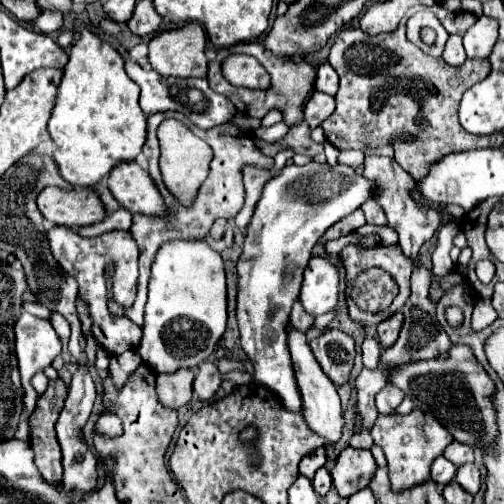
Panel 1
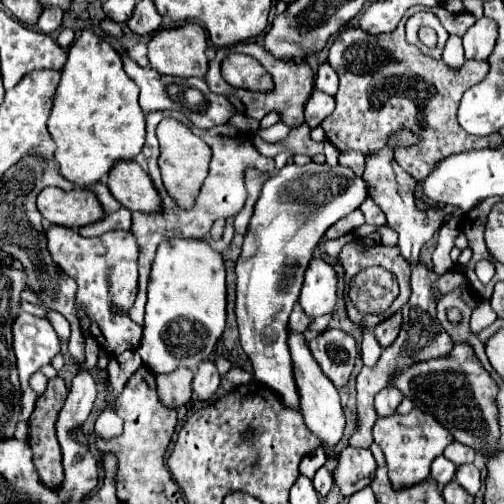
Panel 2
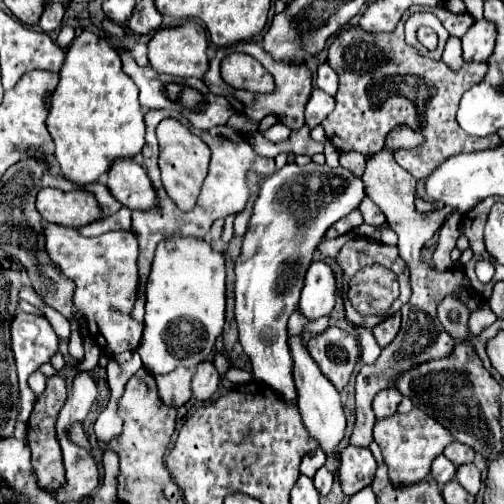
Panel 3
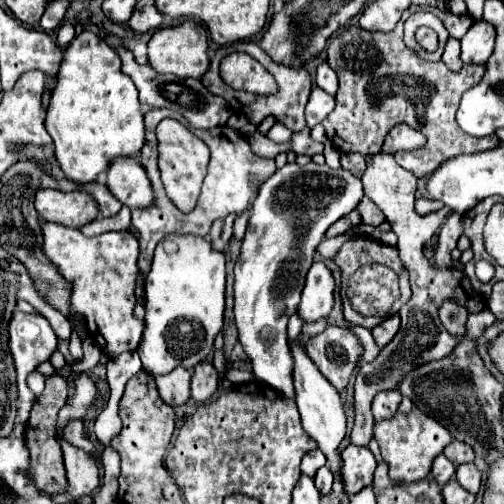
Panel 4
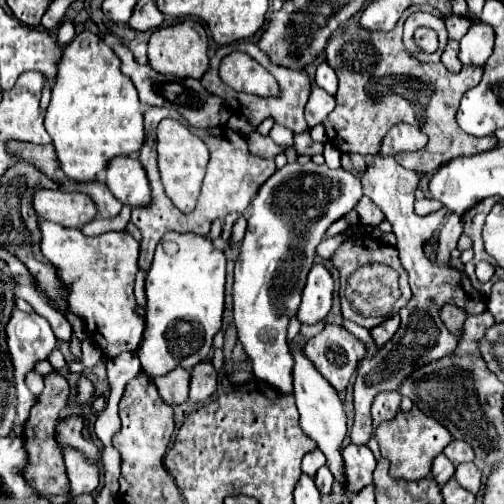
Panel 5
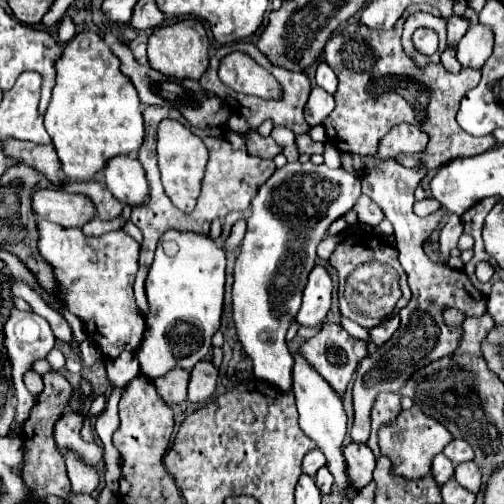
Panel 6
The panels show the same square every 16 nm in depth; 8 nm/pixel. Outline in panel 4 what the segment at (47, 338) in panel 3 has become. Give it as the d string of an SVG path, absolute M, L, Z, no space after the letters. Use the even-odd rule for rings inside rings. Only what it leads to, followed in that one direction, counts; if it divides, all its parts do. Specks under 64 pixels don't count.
M16 310L12 320L10 320L10 326L8 326L8 332L10 332L10 352L14 356L14 364L16 364L16 374L18 374L18 408L17 417L15 422L24 423L27 422L30 416L30 410L36 402L36 396L32 394L32 390L26 386L26 378L30 372L34 372L42 362L50 360L50 356L56 352L58 348L58 338L52 330L52 326L48 324L48 320L44 316L38 316L38 314L26 314L26 312L20 312Z

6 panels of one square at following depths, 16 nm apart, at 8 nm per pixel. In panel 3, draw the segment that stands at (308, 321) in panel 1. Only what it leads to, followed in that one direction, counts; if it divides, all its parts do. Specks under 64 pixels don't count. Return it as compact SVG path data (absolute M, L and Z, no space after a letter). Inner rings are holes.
M296 306L296 310L294 310L292 316L290 316L290 322L288 322L288 334L290 334L290 336L294 336L294 334L302 334L306 324L308 324L308 318L302 316L300 308Z

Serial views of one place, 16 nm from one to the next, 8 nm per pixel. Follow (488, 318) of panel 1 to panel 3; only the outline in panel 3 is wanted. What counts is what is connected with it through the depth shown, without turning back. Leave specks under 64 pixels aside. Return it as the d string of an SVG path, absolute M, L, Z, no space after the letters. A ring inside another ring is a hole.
M484 300L484 304L480 304L480 308L476 308L476 312L472 312L470 316L470 334L478 336L494 320L496 320L496 314L492 312L492 308L488 308L488 302Z

